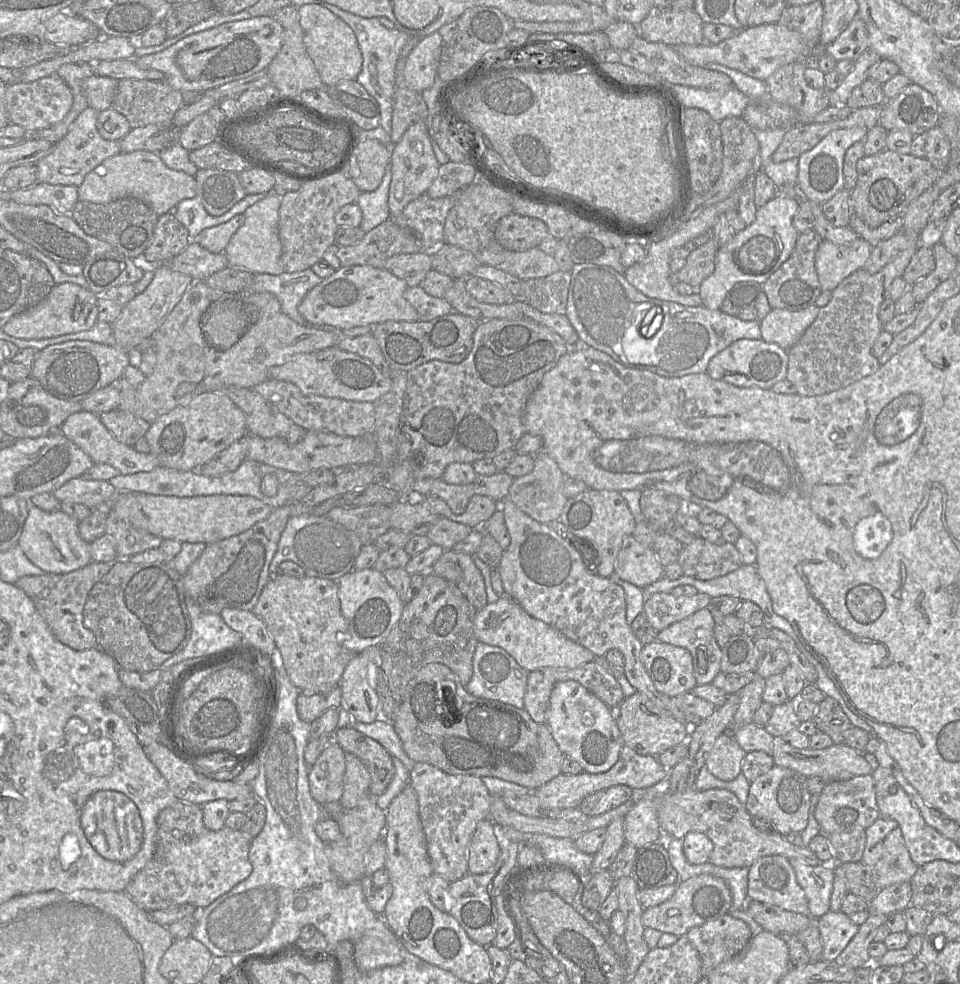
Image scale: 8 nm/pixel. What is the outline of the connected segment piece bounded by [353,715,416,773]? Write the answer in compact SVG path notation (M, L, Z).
M381 715L372 723L353 722L353 728L381 744L392 757L399 759L408 772L413 769L414 762L404 751L401 740L391 721L383 719Z

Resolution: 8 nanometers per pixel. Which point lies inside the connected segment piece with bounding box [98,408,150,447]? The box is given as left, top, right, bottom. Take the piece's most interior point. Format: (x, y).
(127, 428)

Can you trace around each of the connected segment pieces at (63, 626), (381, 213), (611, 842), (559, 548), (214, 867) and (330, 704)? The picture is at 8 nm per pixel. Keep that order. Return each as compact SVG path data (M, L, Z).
M91 561L85 567L67 574L45 573L38 576L24 576L14 585L33 601L37 611L59 642L76 651L83 651L97 647L94 633L83 625L84 605L93 586L108 573L110 568L109 563Z
M390 160L379 187L371 192L361 192L358 197L356 203L362 211L360 228L365 233L390 218L388 195L391 178L392 172Z
M617 818L606 827L605 840L593 855L591 874L608 869L624 843L624 818Z
M509 497L497 502L504 513L510 544L503 551L498 565L504 594L515 600L529 615L560 631L567 638L584 646L596 657L610 649L619 650L625 659L624 674L630 684L659 707L684 722L684 715L671 697L658 692L642 661L643 644L626 620L626 595L621 586L586 569L578 551L571 543L519 509Z
M176 801L163 809L157 818L156 848L148 863L132 878L125 893L147 912L168 909L180 904L191 904L203 909L217 898L229 892L234 886L248 878L253 867L249 861L250 843L242 831L223 827L212 831L203 823L202 806Z
M336 685L326 693L300 693L296 705L301 720L312 723L328 709L342 707L341 688Z

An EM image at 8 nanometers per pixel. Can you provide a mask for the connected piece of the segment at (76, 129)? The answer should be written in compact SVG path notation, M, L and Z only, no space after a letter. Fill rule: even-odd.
M87 106L69 131L45 157L36 163L37 182L79 187L85 176L104 160L121 153L120 141L104 139L97 130L99 112Z

